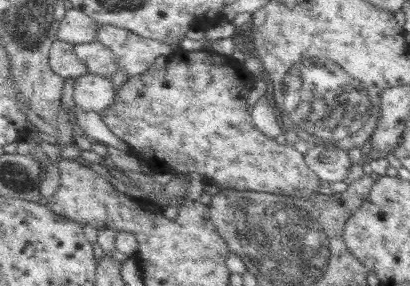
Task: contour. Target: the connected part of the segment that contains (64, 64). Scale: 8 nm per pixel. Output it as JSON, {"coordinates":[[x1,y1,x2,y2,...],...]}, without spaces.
{"coordinates":[[59,38,51,46,51,66,59,76,66,80,69,78,77,79,90,73,87,63,81,60,75,52,75,45,59,40]]}

